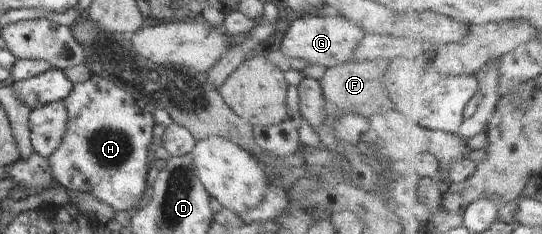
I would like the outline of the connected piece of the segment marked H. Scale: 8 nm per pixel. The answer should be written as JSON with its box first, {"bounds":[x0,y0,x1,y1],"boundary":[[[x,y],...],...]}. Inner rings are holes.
{"bounds":[48,73,155,211],"boundary":[[[95,73],[88,81],[75,84],[73,92],[64,99],[69,120],[59,148],[48,158],[55,181],[73,191],[90,193],[117,211],[138,207],[147,194],[148,147],[155,139],[152,135],[154,116],[110,79]]]}

